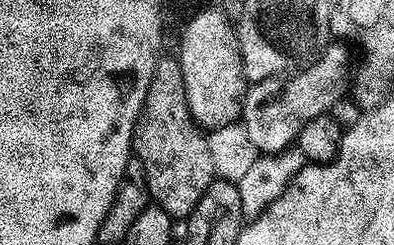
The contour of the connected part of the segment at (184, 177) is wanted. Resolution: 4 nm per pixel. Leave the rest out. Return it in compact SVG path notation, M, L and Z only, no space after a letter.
M162 55L155 63L133 132L132 156L136 164L137 161L141 164L139 173L152 204L174 219L189 218L195 211L195 203L203 199L203 191L215 180L209 138L191 115L181 62L176 56Z

